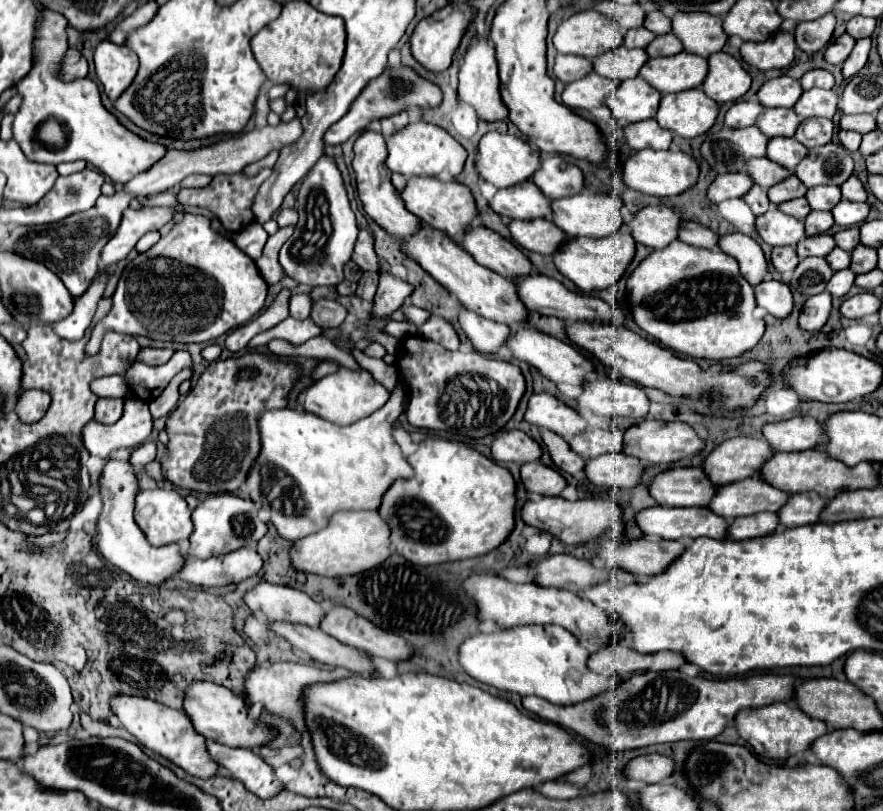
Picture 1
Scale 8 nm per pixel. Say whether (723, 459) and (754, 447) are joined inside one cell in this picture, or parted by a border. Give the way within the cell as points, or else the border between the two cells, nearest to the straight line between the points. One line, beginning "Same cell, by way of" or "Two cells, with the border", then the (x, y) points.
Same cell, by way of (730, 463)

